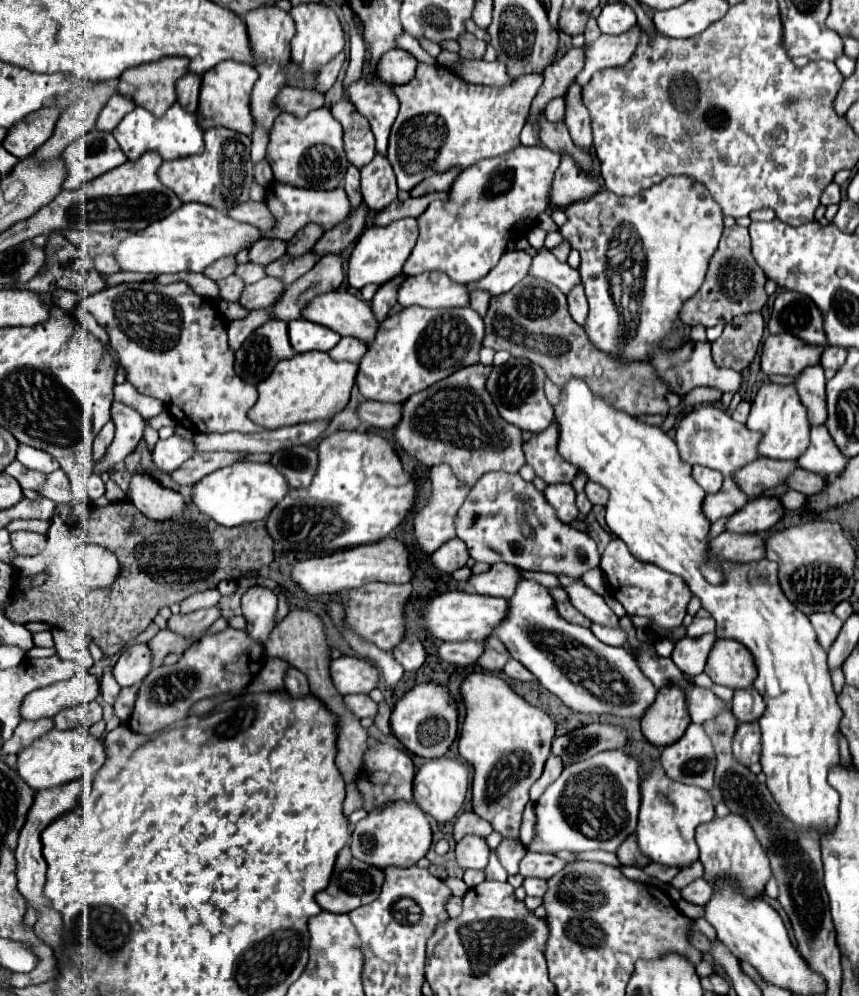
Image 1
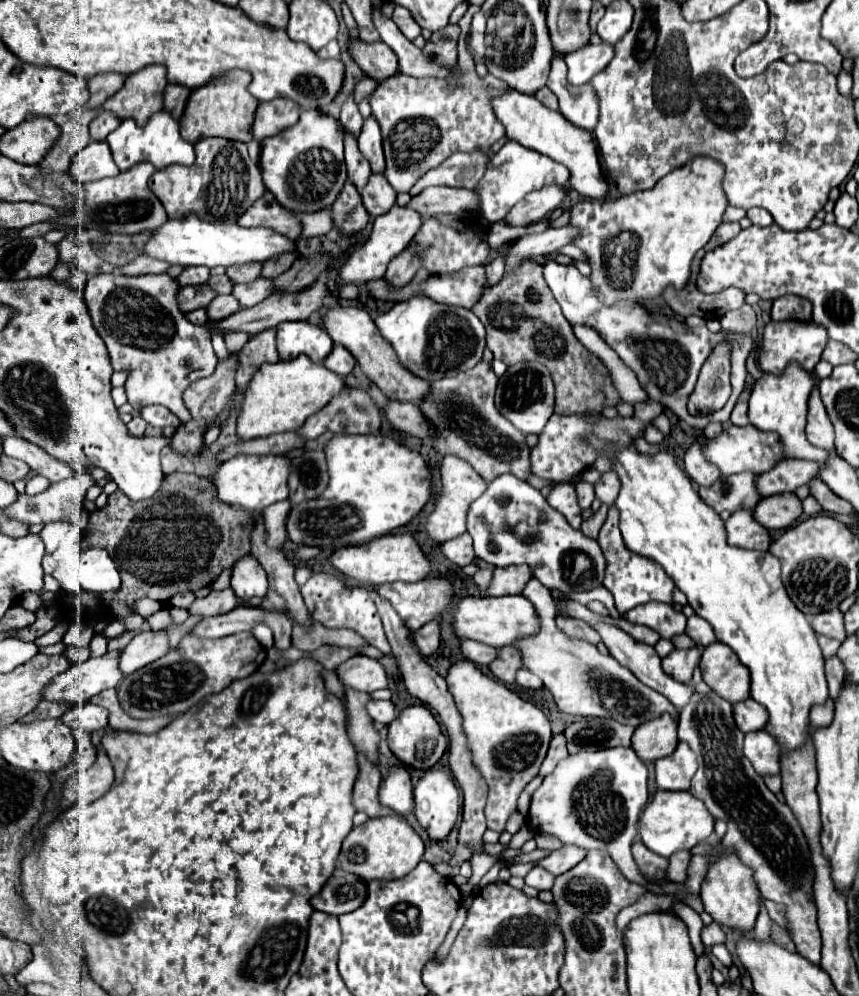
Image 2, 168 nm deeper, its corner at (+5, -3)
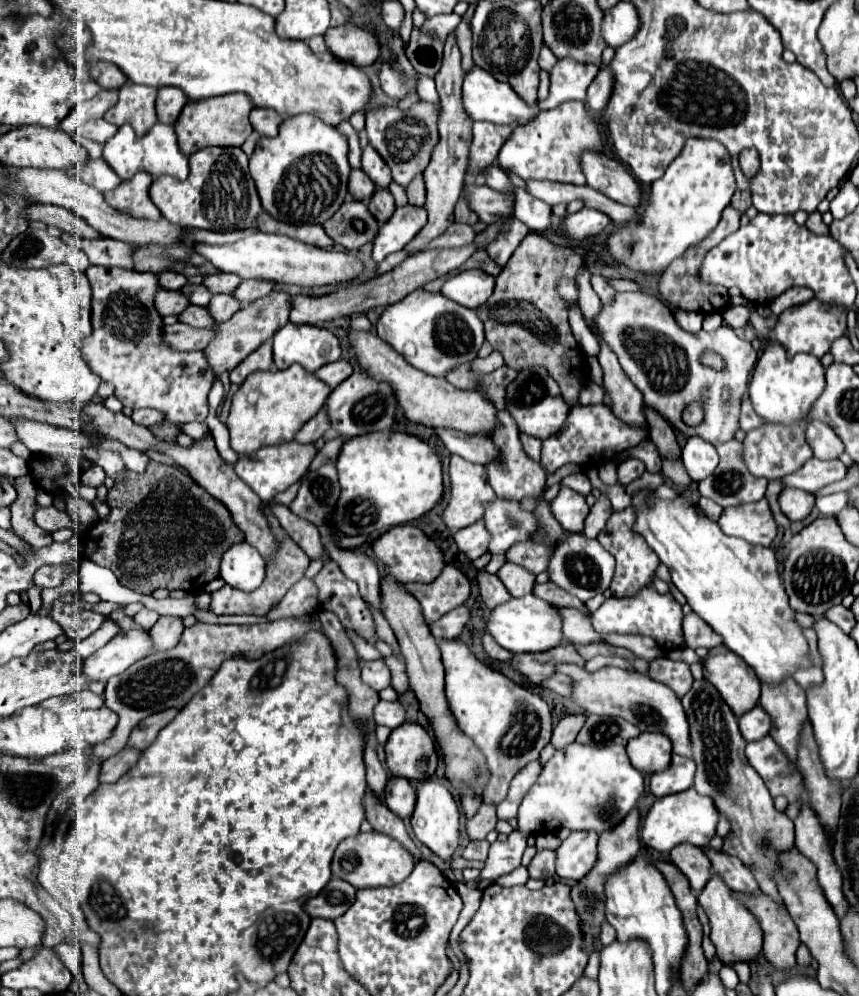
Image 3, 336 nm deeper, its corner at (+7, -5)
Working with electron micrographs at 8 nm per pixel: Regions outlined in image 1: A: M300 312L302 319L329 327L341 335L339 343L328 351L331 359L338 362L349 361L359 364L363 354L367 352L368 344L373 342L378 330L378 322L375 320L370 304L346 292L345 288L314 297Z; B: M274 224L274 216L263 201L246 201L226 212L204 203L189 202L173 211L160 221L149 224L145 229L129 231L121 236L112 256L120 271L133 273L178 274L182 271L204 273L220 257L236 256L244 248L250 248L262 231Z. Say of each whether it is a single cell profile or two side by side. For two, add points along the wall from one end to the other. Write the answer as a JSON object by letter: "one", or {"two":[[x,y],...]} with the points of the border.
{"A":{"two":[[341,338],[349,335],[360,338],[368,343]]},"B":{"two":[[225,213],[236,220],[253,225],[261,232]]}}

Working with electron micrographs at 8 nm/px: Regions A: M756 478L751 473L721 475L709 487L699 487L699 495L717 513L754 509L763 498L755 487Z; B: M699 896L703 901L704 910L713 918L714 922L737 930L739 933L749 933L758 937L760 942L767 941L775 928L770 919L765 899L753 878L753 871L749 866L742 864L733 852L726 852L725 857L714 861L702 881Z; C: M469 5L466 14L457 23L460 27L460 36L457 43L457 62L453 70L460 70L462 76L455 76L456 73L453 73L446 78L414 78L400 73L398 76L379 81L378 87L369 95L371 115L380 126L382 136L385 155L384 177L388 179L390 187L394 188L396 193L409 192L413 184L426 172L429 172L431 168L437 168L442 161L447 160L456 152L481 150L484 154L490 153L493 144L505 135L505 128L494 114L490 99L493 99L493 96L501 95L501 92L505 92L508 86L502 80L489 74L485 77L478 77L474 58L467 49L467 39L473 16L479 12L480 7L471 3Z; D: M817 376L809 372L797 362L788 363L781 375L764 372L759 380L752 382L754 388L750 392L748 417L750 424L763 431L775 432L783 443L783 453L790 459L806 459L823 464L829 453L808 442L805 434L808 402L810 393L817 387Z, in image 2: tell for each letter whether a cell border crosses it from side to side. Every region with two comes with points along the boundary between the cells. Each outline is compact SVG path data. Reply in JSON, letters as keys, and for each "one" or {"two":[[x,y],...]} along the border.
{"A":"one","B":{"two":[[760,894],[758,896],[758,913],[753,931]]},"C":"one","D":"one"}

